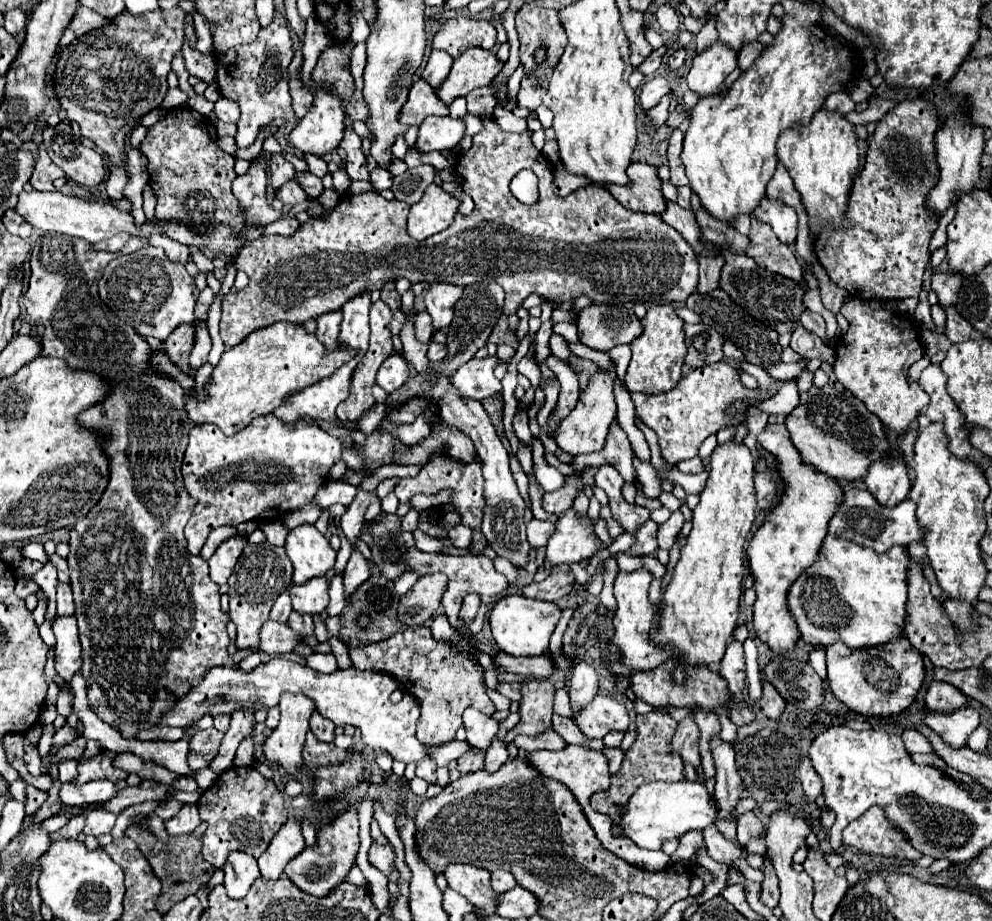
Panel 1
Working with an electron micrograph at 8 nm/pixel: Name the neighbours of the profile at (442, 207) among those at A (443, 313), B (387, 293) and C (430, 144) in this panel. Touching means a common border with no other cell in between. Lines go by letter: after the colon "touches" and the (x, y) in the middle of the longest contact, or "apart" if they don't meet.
A: apart
B: apart
C: apart

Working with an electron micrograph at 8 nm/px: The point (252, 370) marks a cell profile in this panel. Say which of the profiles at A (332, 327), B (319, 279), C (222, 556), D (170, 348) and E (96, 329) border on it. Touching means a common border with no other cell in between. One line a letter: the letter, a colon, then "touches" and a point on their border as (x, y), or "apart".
A: touches (324, 345)
B: touches (263, 328)
C: apart
D: apart
E: touches (187, 414)

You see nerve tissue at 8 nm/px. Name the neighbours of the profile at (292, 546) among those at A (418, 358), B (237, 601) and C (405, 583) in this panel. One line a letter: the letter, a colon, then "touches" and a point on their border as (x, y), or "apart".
A: apart
B: touches (291, 563)
C: apart

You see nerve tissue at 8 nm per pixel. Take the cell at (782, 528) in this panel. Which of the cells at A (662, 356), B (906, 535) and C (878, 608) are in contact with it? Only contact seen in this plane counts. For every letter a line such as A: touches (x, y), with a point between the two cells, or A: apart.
A: apart
B: touches (835, 512)
C: touches (794, 582)

